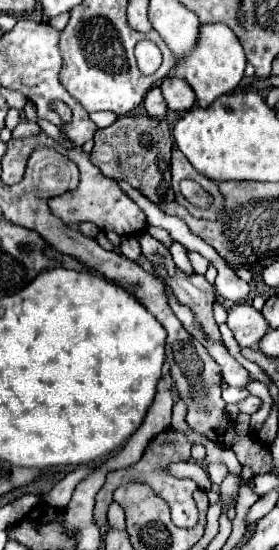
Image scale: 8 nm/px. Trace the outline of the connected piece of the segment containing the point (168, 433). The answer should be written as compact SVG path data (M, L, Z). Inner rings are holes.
M166 428L162 434L158 434L150 446L148 445L144 451L144 456L130 468L124 468L124 470L114 470L106 476L106 482L104 486L100 488L100 492L96 494L96 508L94 508L94 524L96 526L108 526L106 522L106 512L108 512L108 506L112 504L112 492L120 486L120 484L128 484L128 482L142 482L146 486L150 486L162 500L166 500L166 504L170 506L170 512L172 512L172 522L180 528L192 528L196 526L198 522L198 510L196 510L196 504L194 504L194 498L192 498L192 492L198 488L194 480L180 480L180 478L174 478L172 474L168 474L168 466L174 464L174 462L184 462L184 460L190 460L190 440L176 432L174 428Z

